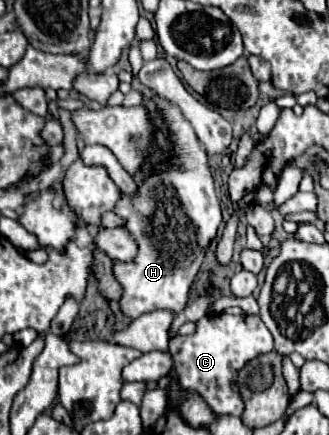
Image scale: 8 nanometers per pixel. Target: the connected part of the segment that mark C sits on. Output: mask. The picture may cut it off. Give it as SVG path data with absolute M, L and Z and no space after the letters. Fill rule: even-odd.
M212 313L202 317L196 323L196 331L192 335L176 335L170 339L170 353L174 357L174 369L178 371L178 387L182 391L196 391L202 399L206 399L206 403L210 403L210 409L214 411L214 415L234 415L234 417L242 417L244 411L244 403L242 403L242 395L238 395L238 391L234 389L234 379L238 377L238 371L254 357L262 355L262 353L270 353L274 349L272 345L272 335L266 329L266 325L262 323L262 319L258 315L226 315L226 313Z

